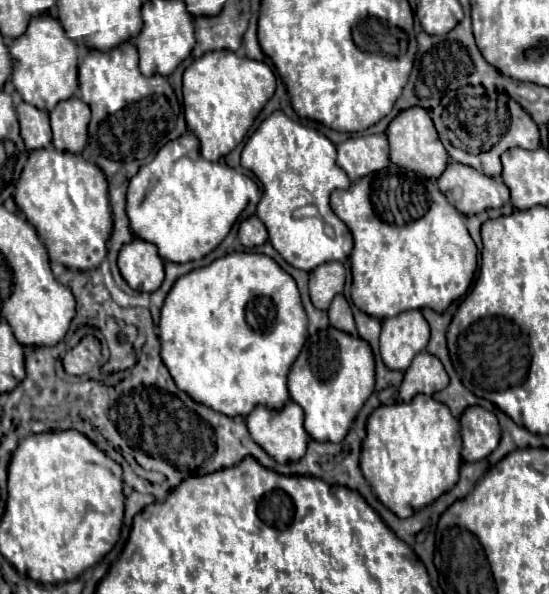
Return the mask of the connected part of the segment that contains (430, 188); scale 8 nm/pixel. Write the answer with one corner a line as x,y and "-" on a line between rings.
390,164
376,174
360,178
360,182
354,182
346,190
334,190
330,206
354,236
354,250
350,254
352,300
368,316
382,320
412,308
442,312
468,290
476,270
476,244
466,230
466,216
444,198
436,180

